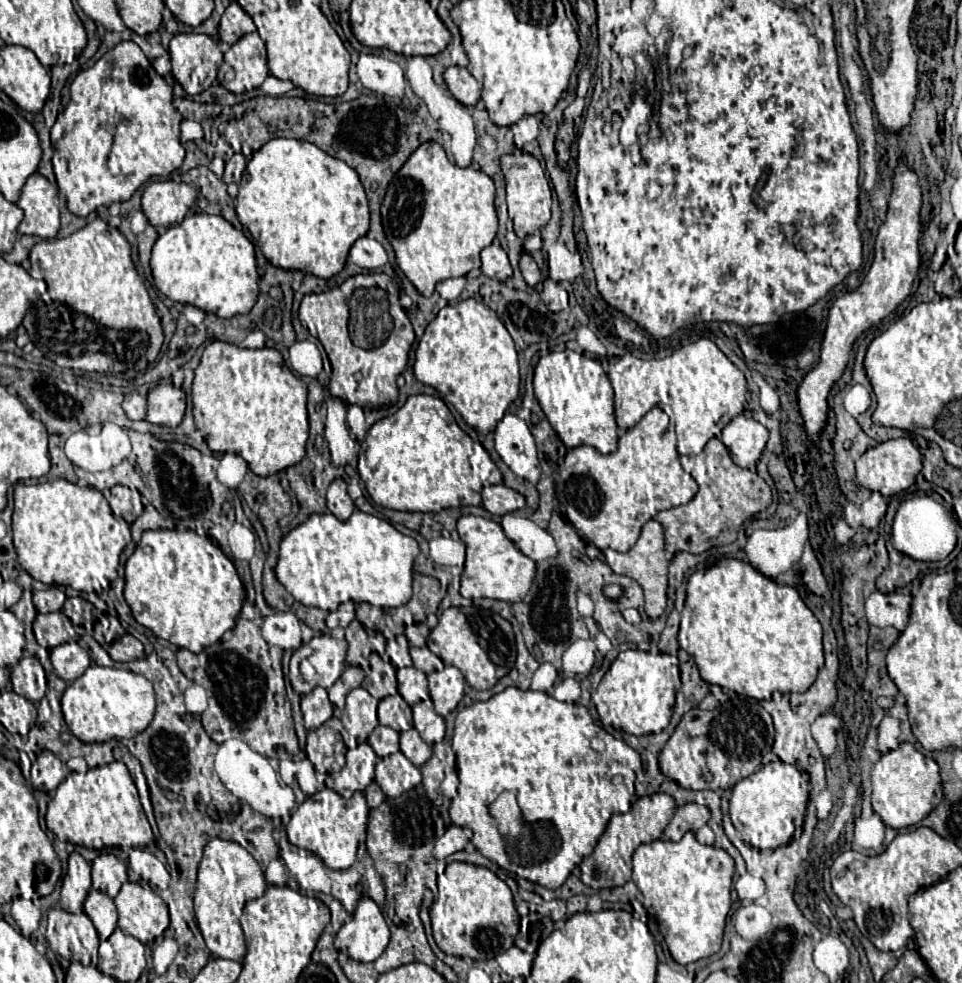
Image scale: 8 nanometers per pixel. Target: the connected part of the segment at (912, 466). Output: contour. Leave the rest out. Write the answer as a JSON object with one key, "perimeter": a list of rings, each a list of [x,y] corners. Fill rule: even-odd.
{"perimeter":[[[888,439],[884,443],[878,443],[876,447],[870,447],[856,461],[856,481],[870,491],[878,491],[884,497],[892,497],[906,491],[914,483],[920,469],[922,469],[922,455],[910,439]]]}

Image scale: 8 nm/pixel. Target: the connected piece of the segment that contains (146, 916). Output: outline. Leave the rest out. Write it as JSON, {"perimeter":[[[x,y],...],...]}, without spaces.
{"perimeter":[[[126,881],[114,899],[118,907],[118,927],[152,945],[170,925],[168,905],[145,882]]]}

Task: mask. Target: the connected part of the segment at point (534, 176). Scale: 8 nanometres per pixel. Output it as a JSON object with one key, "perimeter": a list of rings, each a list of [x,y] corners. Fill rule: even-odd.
{"perimeter":[[[522,151],[506,153],[500,157],[500,167],[506,181],[506,197],[508,197],[508,215],[514,223],[514,231],[518,237],[532,235],[540,231],[550,221],[550,205],[552,205],[552,191],[546,179],[546,173],[540,165],[540,161]]]}

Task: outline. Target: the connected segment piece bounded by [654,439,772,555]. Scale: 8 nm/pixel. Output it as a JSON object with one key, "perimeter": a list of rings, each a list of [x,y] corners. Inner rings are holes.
{"perimeter":[[[710,439],[700,455],[684,455],[682,469],[696,479],[700,487],[696,497],[686,505],[660,511],[654,517],[666,531],[666,551],[670,555],[682,551],[700,555],[712,547],[734,543],[740,525],[772,503],[768,483],[758,473],[734,465],[728,455],[728,449],[720,439]]]}

